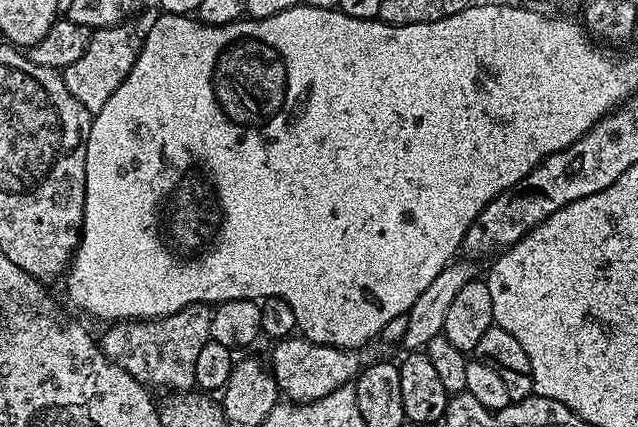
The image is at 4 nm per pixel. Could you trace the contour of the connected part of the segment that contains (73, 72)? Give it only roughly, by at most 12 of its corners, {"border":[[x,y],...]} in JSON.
{"border":[[127,25],[96,29],[61,72],[89,111],[133,68],[141,34]]}

